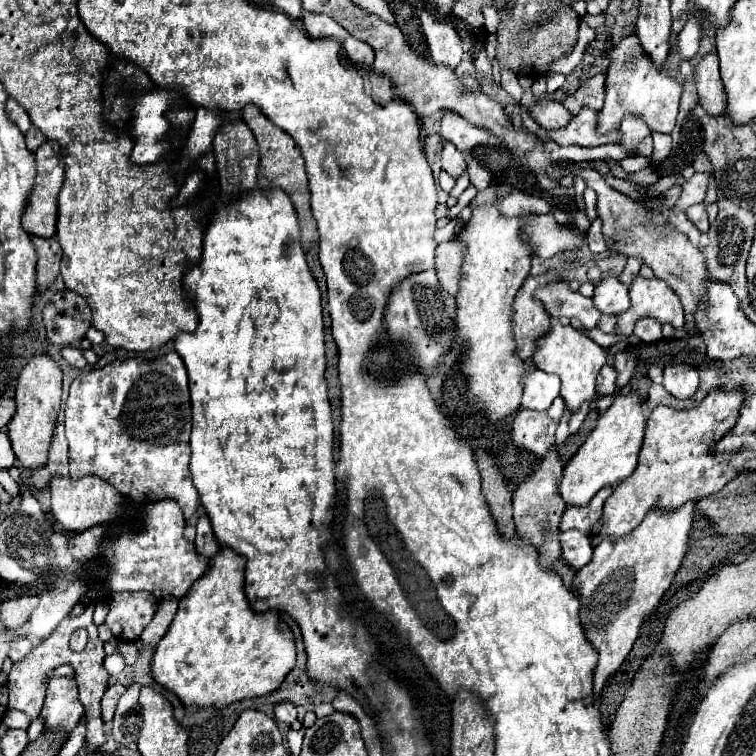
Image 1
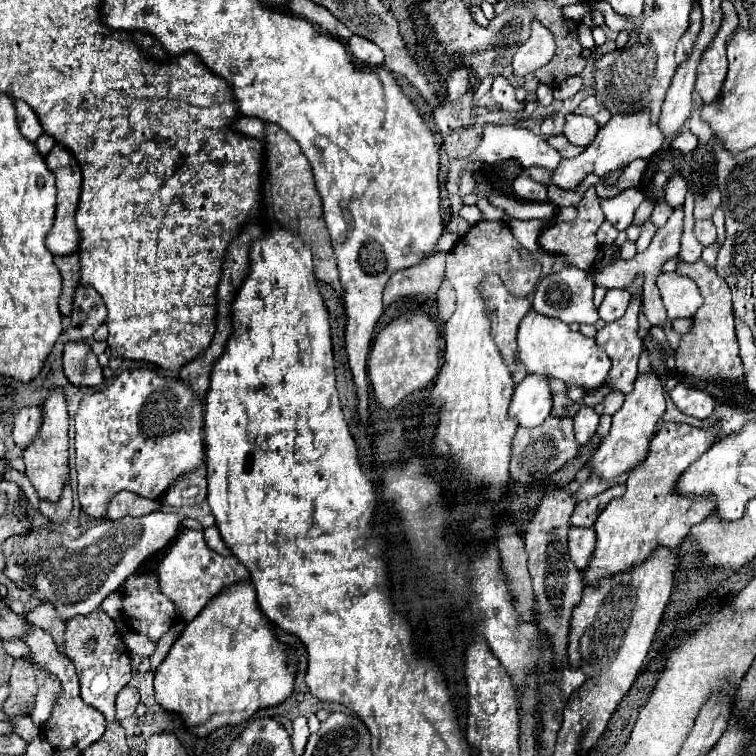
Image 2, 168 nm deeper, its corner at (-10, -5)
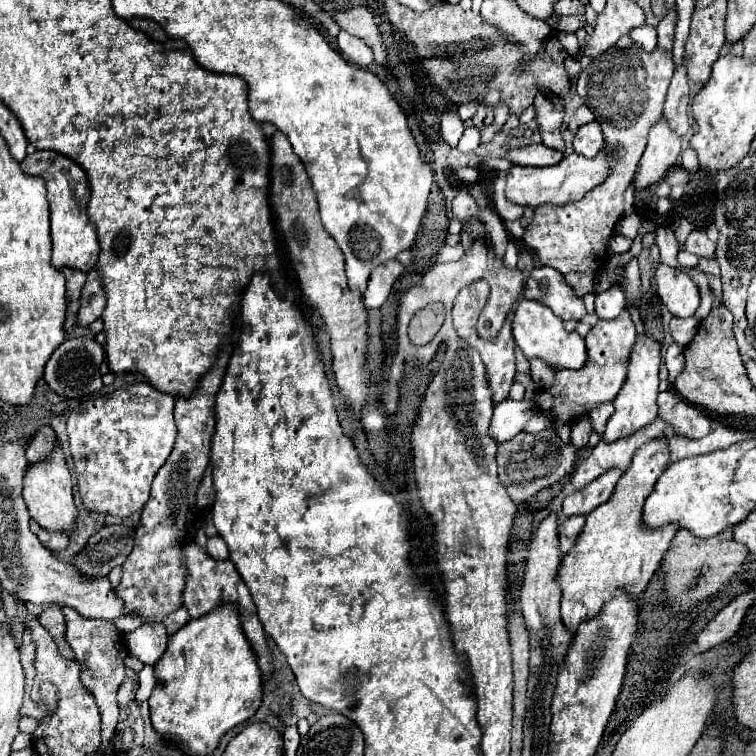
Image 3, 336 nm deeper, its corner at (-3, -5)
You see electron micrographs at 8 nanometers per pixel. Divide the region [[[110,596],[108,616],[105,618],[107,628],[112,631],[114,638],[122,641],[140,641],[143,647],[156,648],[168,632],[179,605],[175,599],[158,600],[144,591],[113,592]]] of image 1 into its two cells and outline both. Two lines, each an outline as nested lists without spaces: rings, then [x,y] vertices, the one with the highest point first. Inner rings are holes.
[[[144,591],[113,592],[105,624],[122,641],[137,642],[152,622],[159,600]]]
[[[175,599],[159,600],[158,609],[142,635],[139,641],[143,647],[156,648],[156,645],[162,640],[162,637],[168,632],[174,616],[176,616],[179,602]]]

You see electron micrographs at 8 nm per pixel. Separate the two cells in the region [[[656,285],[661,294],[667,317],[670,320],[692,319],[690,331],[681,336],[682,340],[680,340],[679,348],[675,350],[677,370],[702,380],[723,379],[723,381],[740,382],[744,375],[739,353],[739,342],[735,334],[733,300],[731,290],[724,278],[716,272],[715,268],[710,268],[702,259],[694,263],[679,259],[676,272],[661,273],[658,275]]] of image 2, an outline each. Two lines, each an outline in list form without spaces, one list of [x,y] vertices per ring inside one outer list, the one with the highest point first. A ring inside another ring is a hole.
[[[679,259],[676,272],[696,283],[703,299],[703,304],[692,316],[690,331],[681,336],[679,348],[675,350],[677,370],[702,380],[723,379],[723,381],[740,382],[744,375],[739,342],[735,334],[732,294],[728,284],[715,268],[710,268],[702,259],[694,263]]]
[[[677,272],[661,273],[658,275],[656,285],[667,317],[672,321],[692,319],[699,306],[703,304],[702,293],[698,285]]]

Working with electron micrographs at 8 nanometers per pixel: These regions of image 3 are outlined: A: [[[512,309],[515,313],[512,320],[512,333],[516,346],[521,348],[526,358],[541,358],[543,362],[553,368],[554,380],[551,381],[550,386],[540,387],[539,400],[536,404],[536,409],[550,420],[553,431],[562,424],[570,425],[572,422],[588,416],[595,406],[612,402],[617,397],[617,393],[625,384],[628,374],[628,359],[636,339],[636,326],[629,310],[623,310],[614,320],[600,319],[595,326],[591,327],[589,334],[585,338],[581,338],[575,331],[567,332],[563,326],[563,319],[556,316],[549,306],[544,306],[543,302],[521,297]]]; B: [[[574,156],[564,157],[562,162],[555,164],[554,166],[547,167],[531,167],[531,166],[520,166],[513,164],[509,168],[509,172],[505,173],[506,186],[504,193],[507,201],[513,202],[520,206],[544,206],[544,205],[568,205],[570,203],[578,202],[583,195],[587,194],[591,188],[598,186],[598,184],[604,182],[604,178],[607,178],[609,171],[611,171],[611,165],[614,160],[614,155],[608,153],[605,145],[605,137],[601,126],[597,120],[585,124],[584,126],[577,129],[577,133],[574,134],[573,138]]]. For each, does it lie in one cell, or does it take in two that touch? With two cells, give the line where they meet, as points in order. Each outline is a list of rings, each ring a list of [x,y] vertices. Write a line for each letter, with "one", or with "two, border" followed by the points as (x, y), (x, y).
A: two, border (584, 338), (586, 360), (580, 368), (572, 369), (562, 366), (555, 366), (553, 368)
B: two, border (604, 147), (593, 157), (574, 155)

